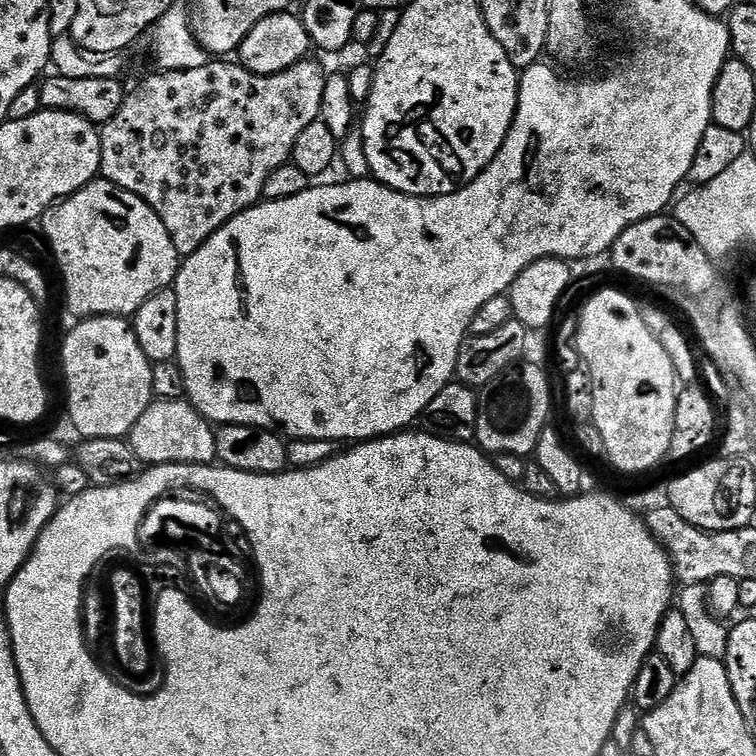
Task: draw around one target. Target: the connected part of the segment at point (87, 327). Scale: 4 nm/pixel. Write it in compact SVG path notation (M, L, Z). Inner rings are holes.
M93 316L81 319L64 340L64 384L68 387L68 416L76 432L85 441L92 439L124 440L154 403L152 361L142 354L136 331L122 316Z

